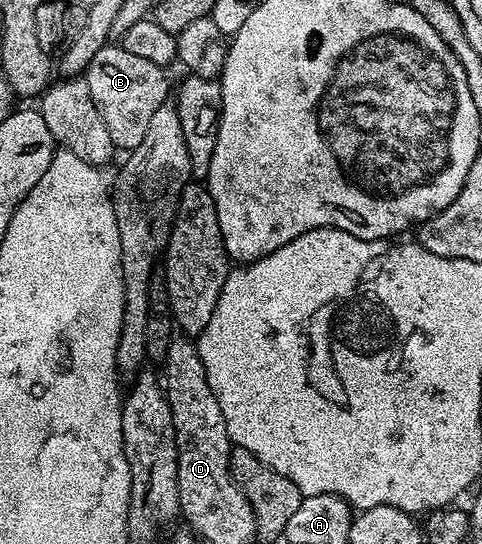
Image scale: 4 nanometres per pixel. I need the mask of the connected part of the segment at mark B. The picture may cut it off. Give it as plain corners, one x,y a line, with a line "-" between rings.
122,45
102,47
97,57
87,63
85,78
93,97
93,105
97,105
97,113
101,113
105,129
109,129
109,141
113,141
120,152
129,153
141,145
153,113
157,113
157,109
168,102
167,79
163,75
166,75
164,68
134,53
125,53

